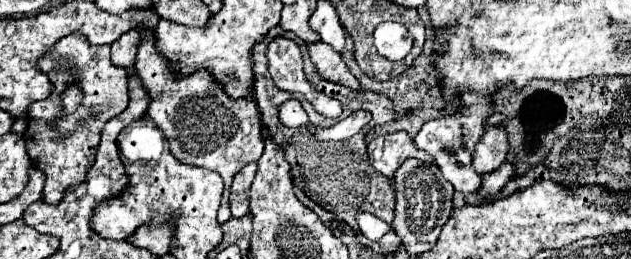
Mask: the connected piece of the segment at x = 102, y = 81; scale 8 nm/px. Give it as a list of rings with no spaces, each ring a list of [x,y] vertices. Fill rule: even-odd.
[[[83,34],[63,36],[49,52],[45,52],[45,56],[41,56],[37,60],[37,68],[43,74],[49,76],[49,80],[53,84],[53,92],[51,92],[51,96],[47,100],[33,102],[29,106],[27,130],[25,130],[23,138],[25,138],[25,146],[27,146],[27,152],[31,156],[33,166],[43,170],[43,174],[47,176],[45,188],[43,188],[45,202],[57,204],[63,198],[63,192],[67,190],[67,186],[77,186],[77,184],[81,184],[85,180],[89,166],[95,162],[95,152],[97,152],[97,146],[99,146],[101,130],[107,124],[107,120],[111,120],[113,116],[121,114],[125,110],[125,106],[129,106],[129,88],[127,88],[129,76],[127,76],[127,72],[123,68],[111,64],[111,60],[109,60],[109,46],[91,46]],[[69,82],[79,84],[83,88],[83,92],[85,92],[85,98],[81,102],[81,106],[71,116],[61,114],[61,100],[59,100],[63,88]]]

